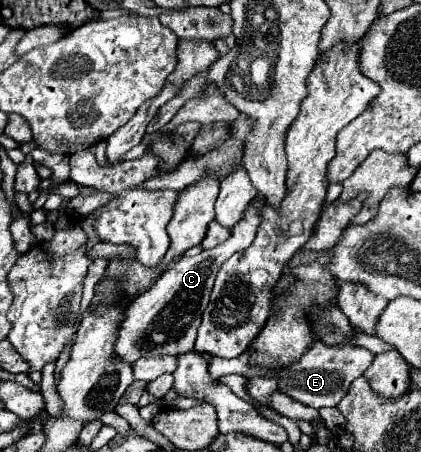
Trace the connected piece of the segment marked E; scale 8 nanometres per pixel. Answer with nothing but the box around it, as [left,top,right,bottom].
[280,341,374,409]

